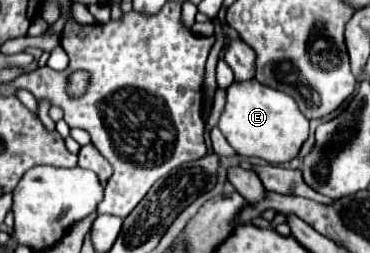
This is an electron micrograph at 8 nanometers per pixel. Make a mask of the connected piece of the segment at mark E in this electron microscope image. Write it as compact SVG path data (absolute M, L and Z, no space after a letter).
M258 80L230 84L226 108L220 116L218 128L240 156L256 156L270 164L282 164L296 158L300 146L308 138L308 118L298 110L294 98L282 94L280 90L264 86Z

